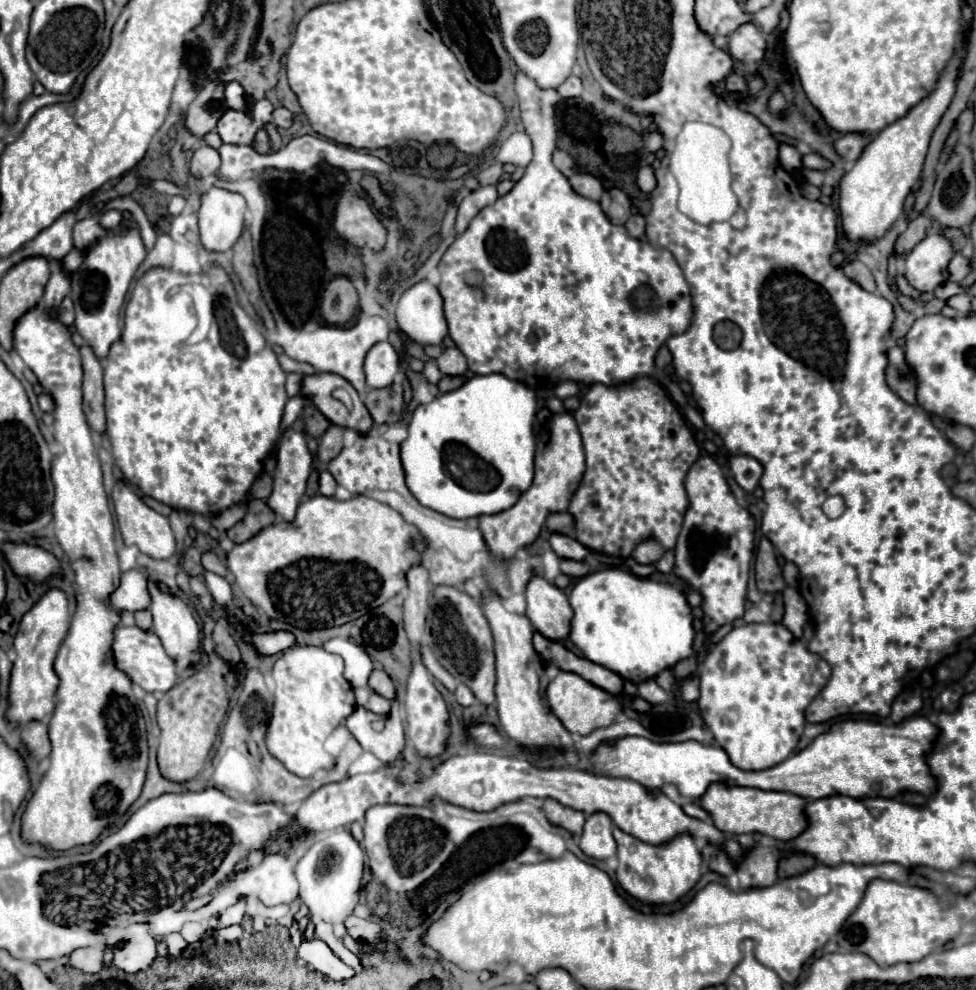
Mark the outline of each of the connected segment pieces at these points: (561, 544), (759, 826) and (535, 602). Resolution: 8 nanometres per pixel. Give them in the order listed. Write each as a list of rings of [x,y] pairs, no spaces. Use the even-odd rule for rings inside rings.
[[[551,534],[549,542],[551,542],[551,548],[555,550],[555,554],[559,558],[583,560],[589,554],[589,550],[583,544],[579,544],[575,538],[569,538],[569,536],[563,536],[563,534]]]
[[[711,784],[709,792],[697,800],[697,804],[711,816],[713,824],[727,834],[749,834],[749,832],[761,832],[769,834],[777,840],[791,840],[799,836],[805,826],[805,800],[795,794],[787,792],[765,792],[759,788],[737,788],[727,784]]]
[[[533,576],[527,586],[527,618],[537,632],[553,642],[563,642],[569,636],[569,620],[573,610],[563,590],[555,588],[541,576]]]

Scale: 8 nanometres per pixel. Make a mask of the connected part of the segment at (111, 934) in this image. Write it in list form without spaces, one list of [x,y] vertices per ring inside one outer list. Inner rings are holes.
[[[125,924],[117,928],[97,928],[105,936],[105,950],[111,960],[107,964],[121,968],[127,974],[141,972],[157,958],[155,938],[149,932],[149,924]]]

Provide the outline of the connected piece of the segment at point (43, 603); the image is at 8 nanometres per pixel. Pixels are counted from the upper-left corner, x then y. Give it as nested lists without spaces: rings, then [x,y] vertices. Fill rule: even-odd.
[[[53,588],[49,590],[21,620],[15,634],[15,652],[17,660],[13,662],[11,680],[9,680],[9,708],[5,712],[7,722],[25,724],[29,720],[47,720],[55,708],[55,690],[59,684],[57,674],[53,672],[53,662],[61,640],[69,632],[69,602],[67,596]]]

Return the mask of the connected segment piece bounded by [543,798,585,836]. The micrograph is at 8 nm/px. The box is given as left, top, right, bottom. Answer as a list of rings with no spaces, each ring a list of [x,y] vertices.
[[[547,798],[543,802],[543,812],[545,812],[545,816],[551,824],[561,826],[561,828],[569,830],[575,836],[581,836],[583,824],[585,824],[585,814],[583,812],[567,808],[567,806],[559,804],[557,800],[551,800],[551,798]]]

